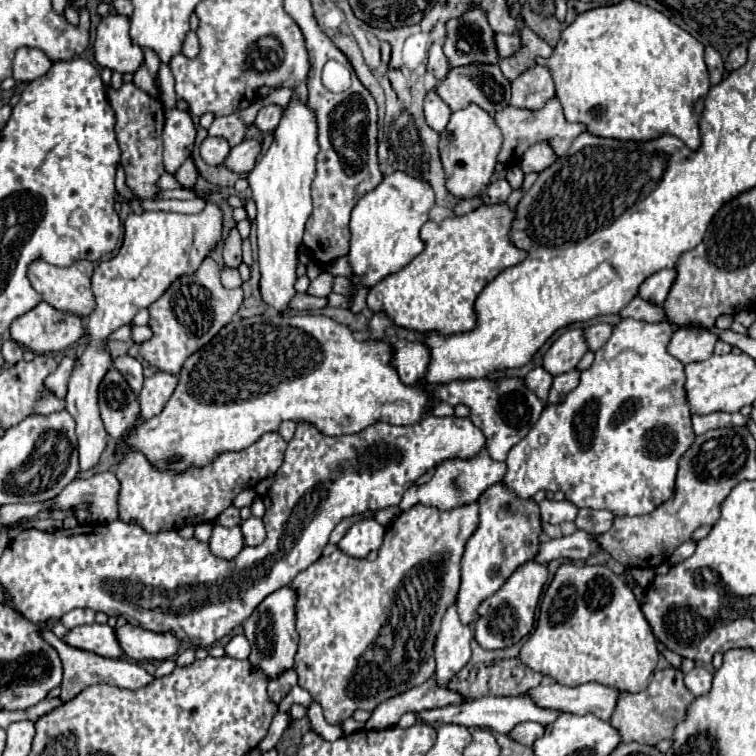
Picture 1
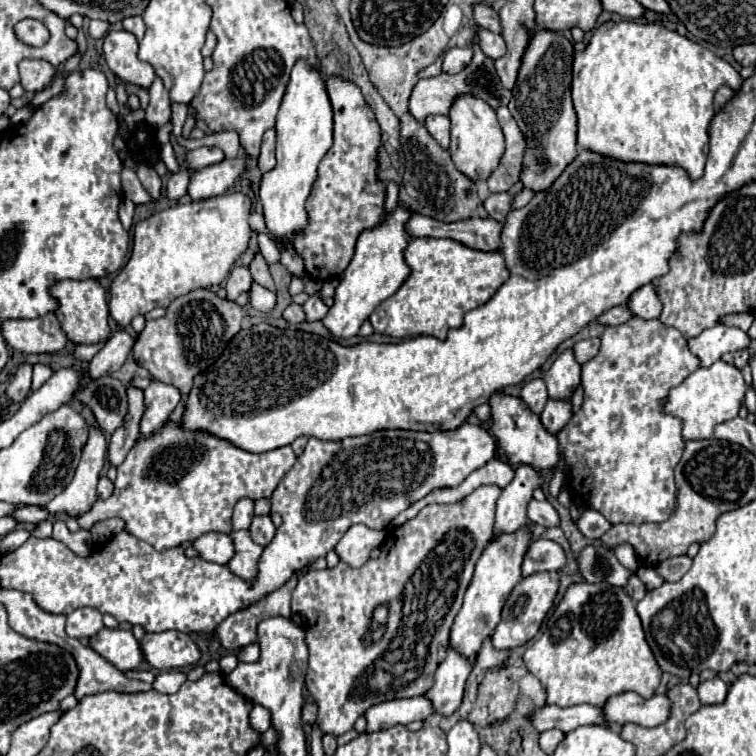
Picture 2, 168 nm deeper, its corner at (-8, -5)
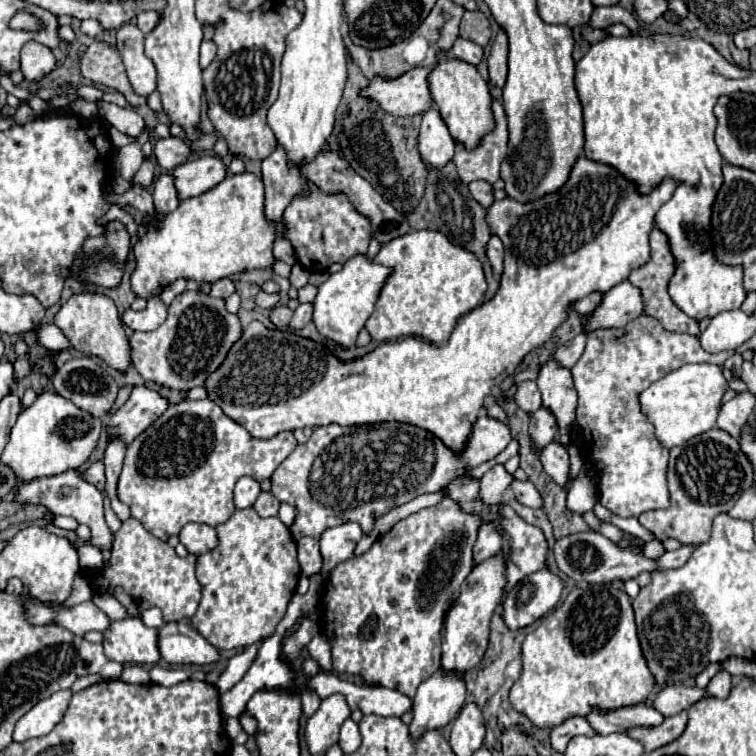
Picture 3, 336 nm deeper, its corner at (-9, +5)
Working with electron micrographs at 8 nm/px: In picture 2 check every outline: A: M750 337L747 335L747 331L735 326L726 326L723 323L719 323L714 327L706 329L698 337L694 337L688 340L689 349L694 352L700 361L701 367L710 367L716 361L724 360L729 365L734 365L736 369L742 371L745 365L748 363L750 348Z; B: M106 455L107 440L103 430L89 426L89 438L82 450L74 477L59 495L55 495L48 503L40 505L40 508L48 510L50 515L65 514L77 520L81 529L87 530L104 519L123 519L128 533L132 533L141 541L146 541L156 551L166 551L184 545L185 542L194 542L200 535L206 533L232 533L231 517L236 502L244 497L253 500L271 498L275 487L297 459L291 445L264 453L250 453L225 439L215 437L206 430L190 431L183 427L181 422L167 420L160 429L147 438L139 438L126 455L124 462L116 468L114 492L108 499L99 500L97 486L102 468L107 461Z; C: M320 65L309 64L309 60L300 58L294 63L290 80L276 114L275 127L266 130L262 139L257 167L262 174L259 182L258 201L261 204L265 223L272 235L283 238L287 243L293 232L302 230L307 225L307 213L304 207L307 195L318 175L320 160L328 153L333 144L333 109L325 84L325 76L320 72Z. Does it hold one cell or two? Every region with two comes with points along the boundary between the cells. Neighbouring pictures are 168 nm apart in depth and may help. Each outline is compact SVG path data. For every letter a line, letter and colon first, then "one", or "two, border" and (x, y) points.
A: two, border (747, 350), (742, 349), (727, 353), (723, 359)
B: two, border (98, 500), (87, 511), (77, 519)
C: two, border (273, 128), (275, 133), (274, 153), (276, 163), (274, 168), (268, 170), (262, 176)

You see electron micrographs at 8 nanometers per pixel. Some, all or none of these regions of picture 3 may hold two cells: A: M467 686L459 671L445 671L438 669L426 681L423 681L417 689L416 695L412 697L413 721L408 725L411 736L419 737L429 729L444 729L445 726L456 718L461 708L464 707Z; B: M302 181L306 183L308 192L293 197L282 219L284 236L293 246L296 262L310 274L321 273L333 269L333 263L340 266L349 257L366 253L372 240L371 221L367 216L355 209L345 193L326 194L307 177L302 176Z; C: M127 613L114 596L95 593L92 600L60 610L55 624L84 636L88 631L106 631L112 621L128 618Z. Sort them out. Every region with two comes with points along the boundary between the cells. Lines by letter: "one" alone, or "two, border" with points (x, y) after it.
A: one
B: one
C: two, border (92, 599), (92, 602), (111, 621)

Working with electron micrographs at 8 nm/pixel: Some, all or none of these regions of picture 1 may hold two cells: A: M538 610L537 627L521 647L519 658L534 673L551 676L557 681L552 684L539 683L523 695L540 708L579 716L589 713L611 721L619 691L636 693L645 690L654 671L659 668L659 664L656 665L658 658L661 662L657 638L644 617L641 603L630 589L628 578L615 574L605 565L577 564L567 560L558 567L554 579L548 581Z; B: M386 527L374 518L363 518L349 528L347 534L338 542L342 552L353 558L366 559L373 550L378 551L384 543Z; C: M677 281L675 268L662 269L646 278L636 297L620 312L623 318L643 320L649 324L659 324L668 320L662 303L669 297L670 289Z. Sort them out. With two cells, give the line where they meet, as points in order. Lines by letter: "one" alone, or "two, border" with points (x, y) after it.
A: two, border (557, 680), (559, 683), (566, 685), (578, 685), (588, 681), (597, 681), (619, 690)
B: one
C: two, border (636, 295), (649, 300), (661, 304)

